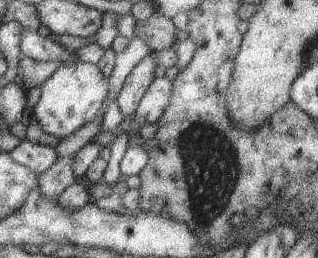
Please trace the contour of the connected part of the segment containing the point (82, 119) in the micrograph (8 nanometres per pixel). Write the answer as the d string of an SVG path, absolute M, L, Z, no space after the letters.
M80 61L74 66L63 65L51 75L33 95L34 114L46 134L52 134L56 138L69 137L79 128L96 119L105 108L105 99L109 93L108 77L105 77L96 64L83 63Z

